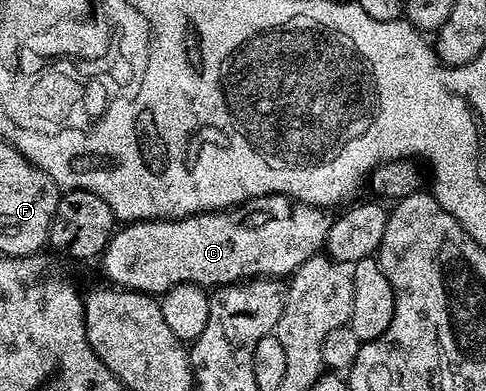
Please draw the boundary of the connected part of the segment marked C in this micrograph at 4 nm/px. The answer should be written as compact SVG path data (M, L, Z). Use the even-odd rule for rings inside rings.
M270 193L268 197L253 197L226 211L195 213L178 221L132 221L111 234L101 262L112 286L152 295L162 295L172 285L218 287L250 279L287 279L324 248L329 224L327 213L326 208L295 201L284 193Z

